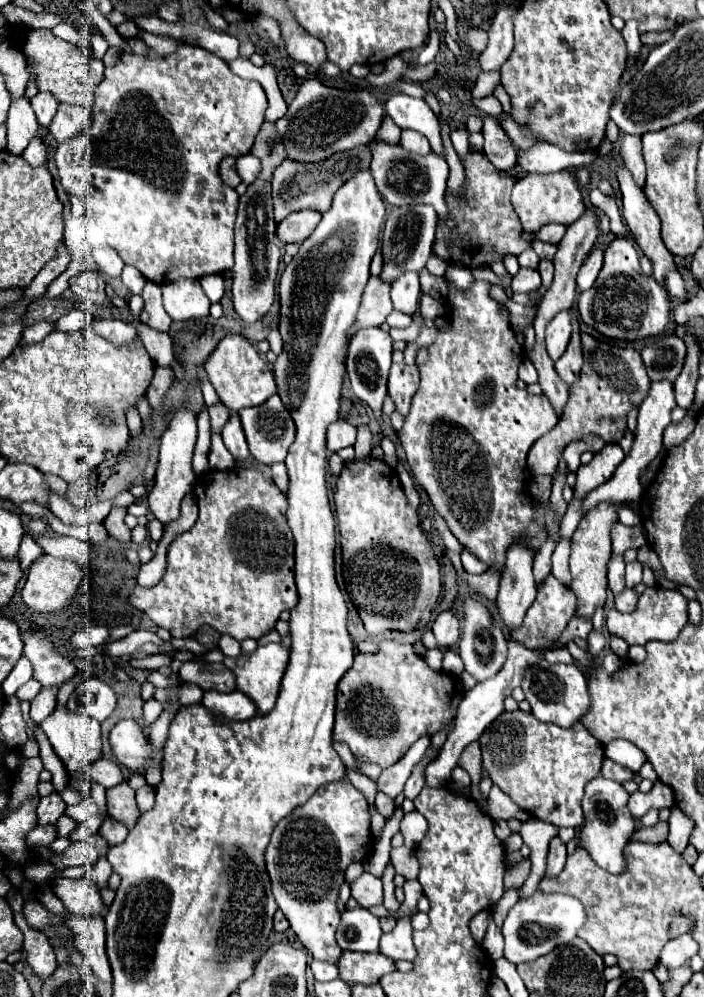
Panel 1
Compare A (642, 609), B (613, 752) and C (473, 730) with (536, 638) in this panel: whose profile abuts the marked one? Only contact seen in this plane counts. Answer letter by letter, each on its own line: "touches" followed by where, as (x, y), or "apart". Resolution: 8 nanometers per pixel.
A: apart
B: apart
C: touches (523, 644)

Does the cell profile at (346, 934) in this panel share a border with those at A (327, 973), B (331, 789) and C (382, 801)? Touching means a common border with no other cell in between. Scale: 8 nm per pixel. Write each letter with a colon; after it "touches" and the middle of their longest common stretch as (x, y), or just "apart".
A: apart
B: touches (335, 935)
C: apart

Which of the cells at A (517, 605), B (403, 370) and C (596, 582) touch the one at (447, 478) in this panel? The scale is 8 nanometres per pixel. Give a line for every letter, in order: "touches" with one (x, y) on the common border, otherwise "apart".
A: touches (508, 550)
B: touches (414, 392)
C: apart

